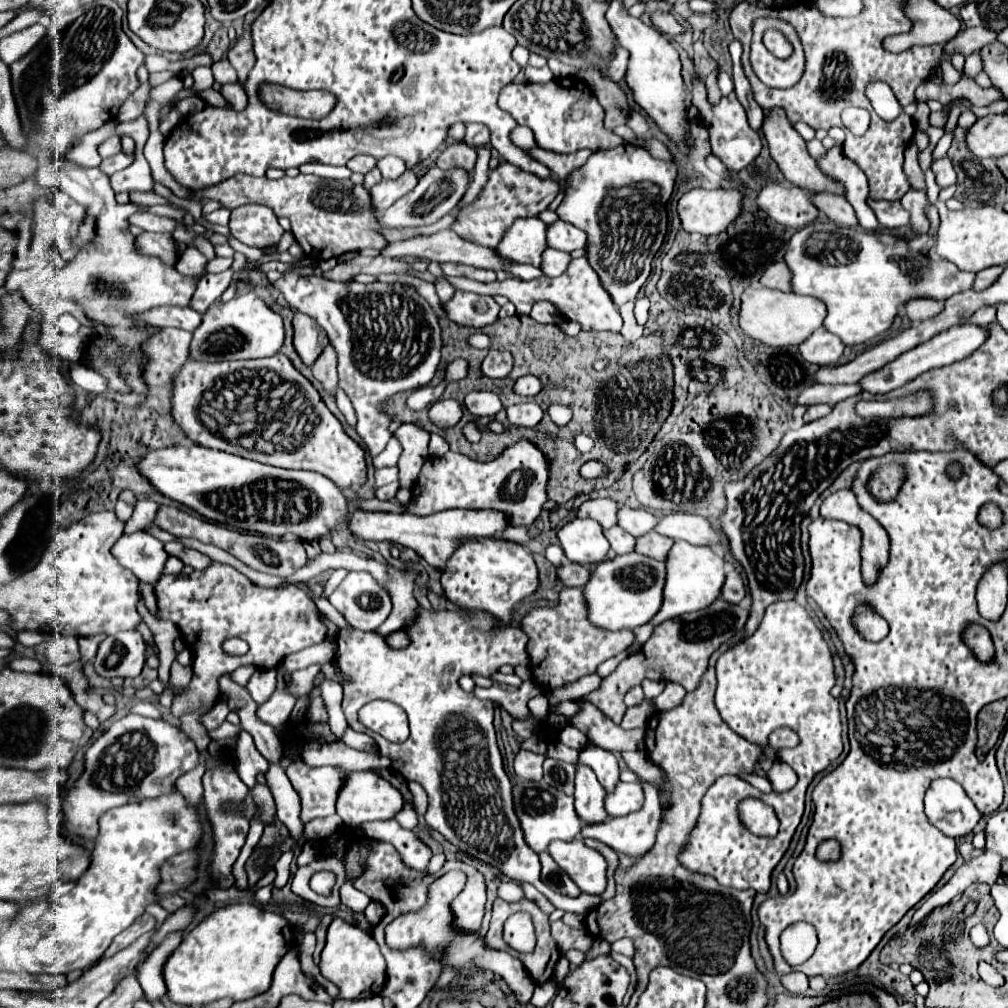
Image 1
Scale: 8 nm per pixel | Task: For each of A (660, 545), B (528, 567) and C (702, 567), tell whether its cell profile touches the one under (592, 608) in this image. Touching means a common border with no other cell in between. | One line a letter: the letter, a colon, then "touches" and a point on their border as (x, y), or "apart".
A: touches (648, 556)
B: apart
C: touches (662, 598)

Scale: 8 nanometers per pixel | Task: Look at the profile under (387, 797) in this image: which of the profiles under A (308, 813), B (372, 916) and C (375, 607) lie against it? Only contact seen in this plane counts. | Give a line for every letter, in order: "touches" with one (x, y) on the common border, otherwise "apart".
A: touches (340, 791)
B: apart
C: apart

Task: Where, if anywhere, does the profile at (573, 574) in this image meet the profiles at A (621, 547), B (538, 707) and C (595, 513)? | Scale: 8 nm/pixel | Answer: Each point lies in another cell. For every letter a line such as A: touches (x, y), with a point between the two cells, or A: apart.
A: apart
B: apart
C: apart

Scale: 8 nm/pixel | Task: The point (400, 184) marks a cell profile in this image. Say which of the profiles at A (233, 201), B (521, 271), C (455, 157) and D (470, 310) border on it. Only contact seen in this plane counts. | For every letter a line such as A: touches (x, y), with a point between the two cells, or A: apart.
A: touches (372, 203)
B: apart
C: apart
D: apart

